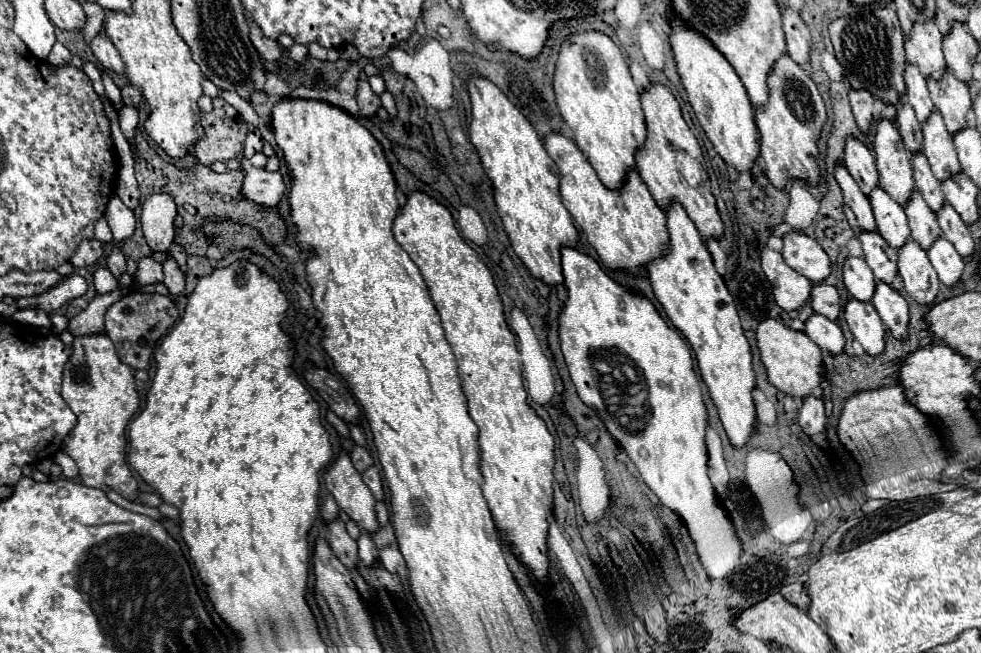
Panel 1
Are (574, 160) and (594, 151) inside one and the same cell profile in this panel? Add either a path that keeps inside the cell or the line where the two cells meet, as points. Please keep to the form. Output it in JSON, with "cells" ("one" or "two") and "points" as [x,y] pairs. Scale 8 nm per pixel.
{"cells":"two","points":[[570,136],[581,150],[581,153],[589,160],[593,169],[597,172],[601,183],[607,189],[621,189],[627,182],[629,173],[638,172]]}

